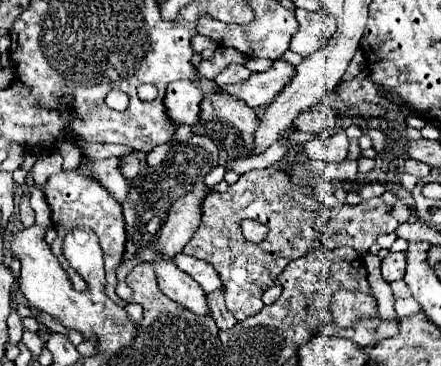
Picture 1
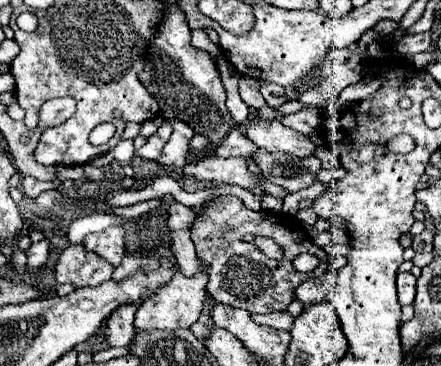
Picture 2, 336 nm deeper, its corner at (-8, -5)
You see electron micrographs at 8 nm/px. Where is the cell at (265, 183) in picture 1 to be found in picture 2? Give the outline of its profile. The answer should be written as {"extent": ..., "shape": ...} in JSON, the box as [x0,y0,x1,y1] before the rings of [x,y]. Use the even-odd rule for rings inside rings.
{"extent":[192,196,328,314],"shape":[[[220,196],[209,203],[205,216],[200,216],[192,228],[192,242],[196,246],[198,260],[208,268],[206,290],[210,296],[226,306],[248,310],[250,314],[270,314],[276,310],[286,310],[294,300],[294,290],[306,278],[316,278],[328,268],[328,256],[324,248],[318,248],[308,238],[306,230],[296,218],[274,212],[252,212],[236,196]],[[248,236],[268,236],[284,248],[282,260],[270,260],[256,250]],[[302,254],[314,254],[320,264],[304,274],[292,266],[292,260]]]}

